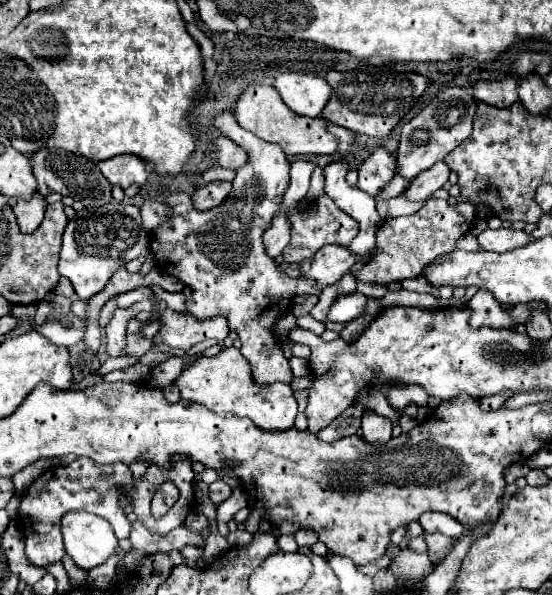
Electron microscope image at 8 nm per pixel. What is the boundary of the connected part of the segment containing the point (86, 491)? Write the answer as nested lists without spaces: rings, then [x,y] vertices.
[[[77,457],[67,467],[53,467],[47,469],[43,475],[39,475],[21,497],[21,507],[17,517],[21,531],[25,535],[25,555],[29,557],[29,561],[37,567],[43,567],[49,563],[59,563],[63,559],[65,547],[61,539],[61,517],[63,513],[75,509],[91,511],[95,515],[105,517],[115,529],[115,535],[119,539],[129,537],[131,523],[117,503],[121,497],[121,489],[131,485],[131,481],[133,481],[133,473],[129,471],[127,465],[123,463],[99,465],[89,457]]]

